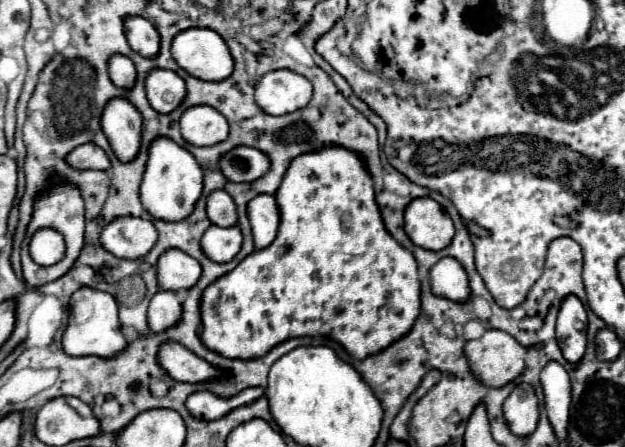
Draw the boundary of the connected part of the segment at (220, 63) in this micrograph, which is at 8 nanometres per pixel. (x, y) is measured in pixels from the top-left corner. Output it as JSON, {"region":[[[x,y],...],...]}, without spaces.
{"region":[[[186,29],[174,37],[172,57],[192,77],[224,81],[234,71],[234,57],[226,41],[212,29]]]}

